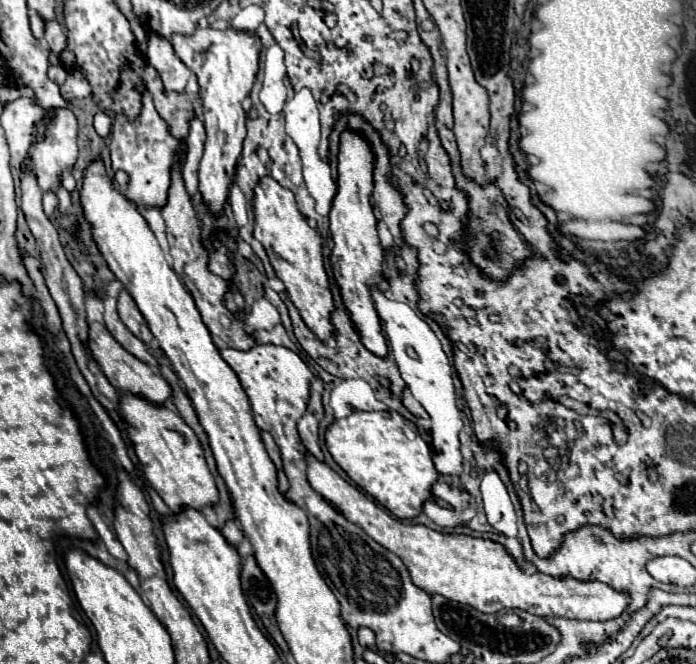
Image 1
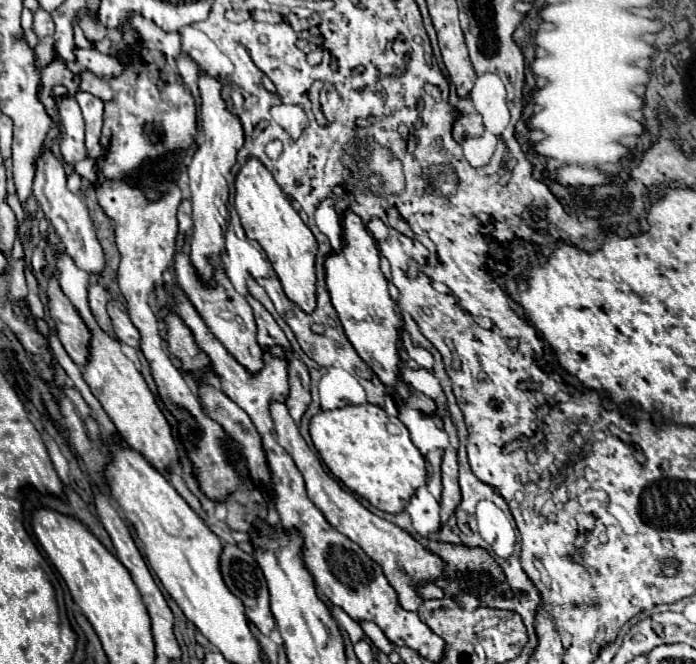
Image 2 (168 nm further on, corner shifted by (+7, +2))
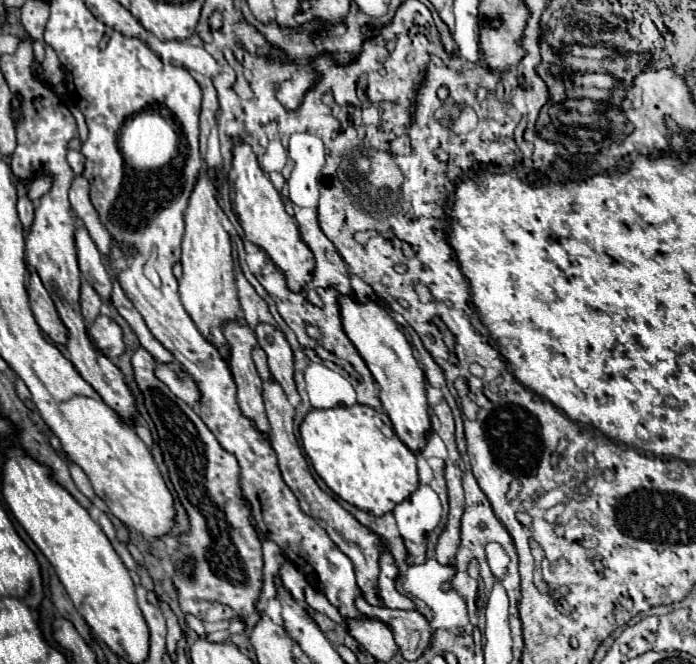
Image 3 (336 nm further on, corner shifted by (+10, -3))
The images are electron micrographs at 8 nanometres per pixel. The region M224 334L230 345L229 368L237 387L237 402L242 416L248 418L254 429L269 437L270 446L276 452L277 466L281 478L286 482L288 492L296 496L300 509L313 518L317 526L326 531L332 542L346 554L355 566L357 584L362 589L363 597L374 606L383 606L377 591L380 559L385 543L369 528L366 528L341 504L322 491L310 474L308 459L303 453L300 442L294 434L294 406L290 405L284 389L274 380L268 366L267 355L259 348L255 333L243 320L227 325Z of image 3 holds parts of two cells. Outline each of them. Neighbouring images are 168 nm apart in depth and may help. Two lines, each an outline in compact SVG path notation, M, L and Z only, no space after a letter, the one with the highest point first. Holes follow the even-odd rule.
M241 320L227 325L226 329L224 329L224 334L230 345L230 355L227 363L229 363L229 368L232 371L232 377L237 387L237 402L240 407L240 412L242 416L248 418L248 421L252 423L254 429L258 430L263 436L269 437L271 428L268 417L266 417L261 378L257 373L256 366L253 365L252 358L253 347L259 347L255 333Z
M253 347L253 365L257 368L257 373L261 378L261 389L263 389L263 401L265 405L266 417L270 424L269 441L272 450L276 452L277 466L281 478L286 482L288 492L296 496L300 509L304 514L313 518L317 526L326 531L332 542L346 554L355 566L357 584L362 589L363 597L368 603L374 606L383 606L377 591L377 581L379 577L380 559L385 543L369 528L366 528L350 514L341 504L331 498L329 494L322 491L316 480L310 474L308 459L303 453L300 442L294 434L293 418L295 415L294 406L290 405L284 389L277 380L274 380L268 366L267 355L262 348Z

